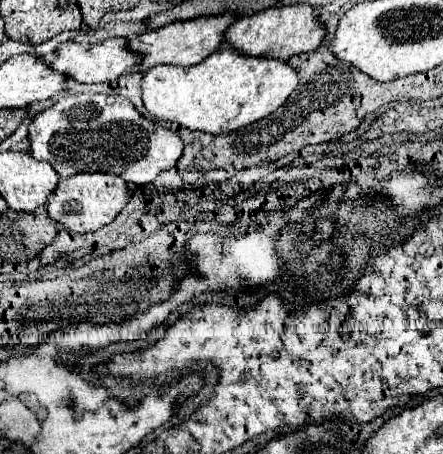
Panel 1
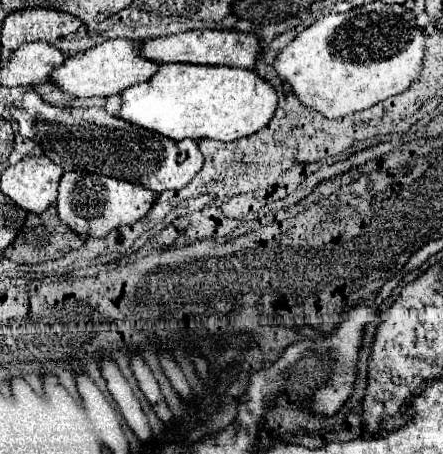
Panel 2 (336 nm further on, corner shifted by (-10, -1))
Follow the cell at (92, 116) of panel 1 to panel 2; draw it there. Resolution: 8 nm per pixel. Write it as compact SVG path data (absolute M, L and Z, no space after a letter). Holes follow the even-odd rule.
M27 91L21 101L11 105L11 113L13 119L19 123L19 133L35 141L45 151L45 157L57 163L63 171L91 171L113 179L137 183L155 193L161 193L165 189L183 189L203 165L203 155L193 139L171 141L169 137L163 137L155 131L139 129L137 125L125 123L121 117L109 115L103 107L55 107L45 103L35 91Z

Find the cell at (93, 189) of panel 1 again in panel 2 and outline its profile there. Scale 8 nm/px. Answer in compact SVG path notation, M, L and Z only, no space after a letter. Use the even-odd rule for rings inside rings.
M65 173L59 183L57 211L59 219L75 233L83 237L105 237L109 231L131 225L147 215L155 201L155 195L129 181L119 181L91 173Z

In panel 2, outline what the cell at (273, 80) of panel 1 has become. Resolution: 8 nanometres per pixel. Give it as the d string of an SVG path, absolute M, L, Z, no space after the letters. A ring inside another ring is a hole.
M167 63L149 81L123 91L119 117L175 141L185 137L235 141L257 133L269 123L279 103L277 97L275 87L253 69Z

